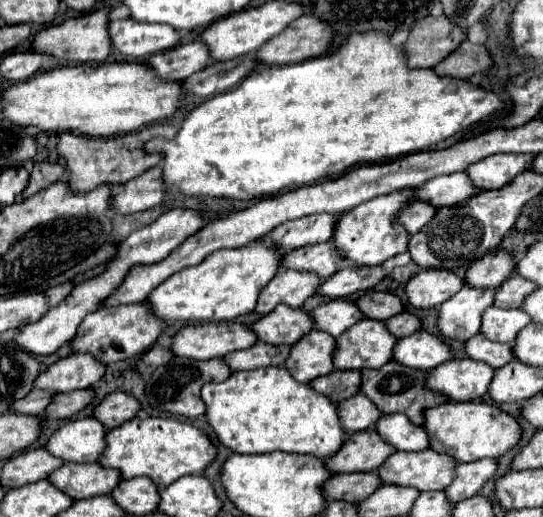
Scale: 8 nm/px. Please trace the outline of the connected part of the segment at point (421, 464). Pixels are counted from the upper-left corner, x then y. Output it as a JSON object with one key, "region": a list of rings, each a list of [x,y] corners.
{"region":[[[431,449],[415,453],[397,451],[377,469],[377,475],[385,485],[413,487],[417,491],[439,491],[453,481],[455,465],[457,463],[453,459]]]}

